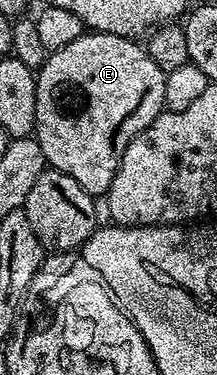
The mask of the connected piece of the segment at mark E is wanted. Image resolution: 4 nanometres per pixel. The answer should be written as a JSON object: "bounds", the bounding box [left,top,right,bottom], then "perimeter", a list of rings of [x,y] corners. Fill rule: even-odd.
{"bounds":[33,31,166,197],"perimeter":[[[106,31],[86,33],[71,41],[71,45],[63,45],[63,49],[48,52],[45,63],[36,72],[33,135],[45,162],[52,170],[75,177],[94,197],[104,196],[108,191],[131,140],[166,110],[163,97],[166,72],[161,71],[159,65],[151,61],[148,50],[137,43],[140,42],[123,35],[109,35]]]}

